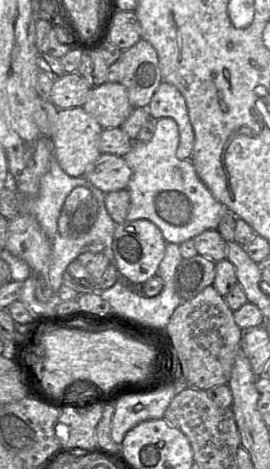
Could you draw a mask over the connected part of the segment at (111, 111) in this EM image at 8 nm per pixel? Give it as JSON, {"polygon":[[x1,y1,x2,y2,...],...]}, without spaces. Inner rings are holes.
{"polygon":[[105,82,92,87,83,108,103,129,121,127,133,108,121,82]]}

